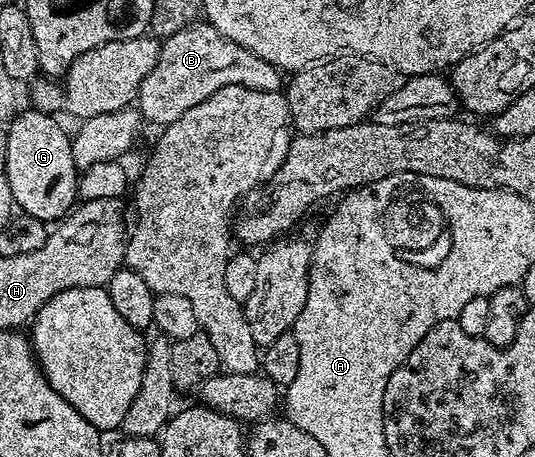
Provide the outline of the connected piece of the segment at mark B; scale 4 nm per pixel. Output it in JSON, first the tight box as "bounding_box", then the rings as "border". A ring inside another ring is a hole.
{"bounding_box":[135,22,282,126],"border":[[[198,22],[164,37],[160,45],[159,58],[147,78],[143,78],[135,101],[142,117],[156,126],[175,122],[175,118],[187,114],[191,106],[199,106],[199,102],[211,98],[211,94],[223,90],[223,86],[238,84],[268,92],[282,87],[281,69],[271,66],[271,62],[263,62],[251,54],[251,50],[243,50],[243,46],[231,42],[231,38],[223,38],[223,34],[207,22]]]}

